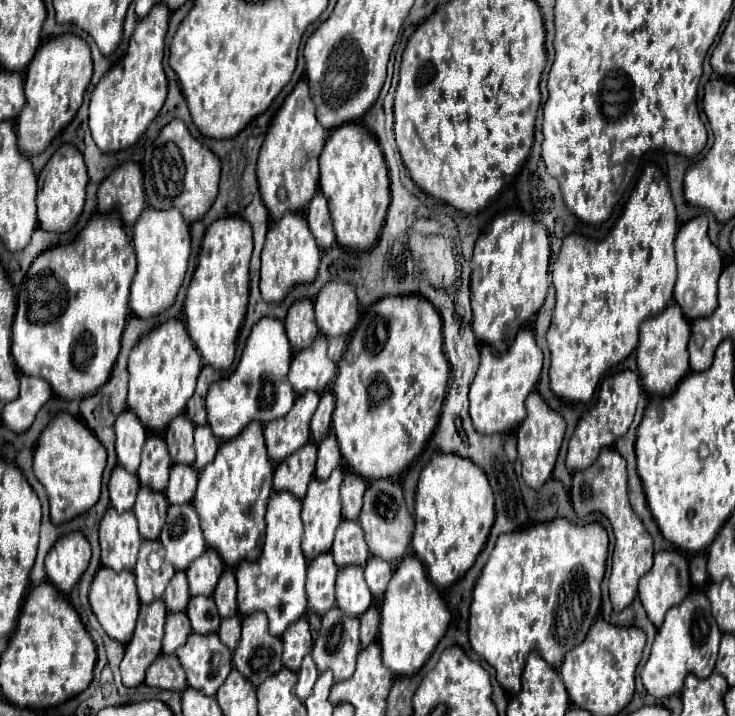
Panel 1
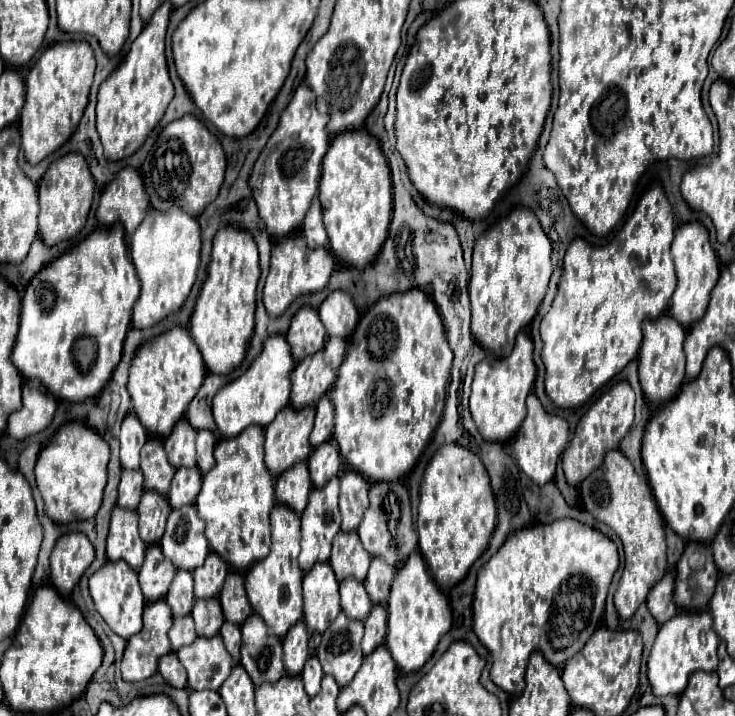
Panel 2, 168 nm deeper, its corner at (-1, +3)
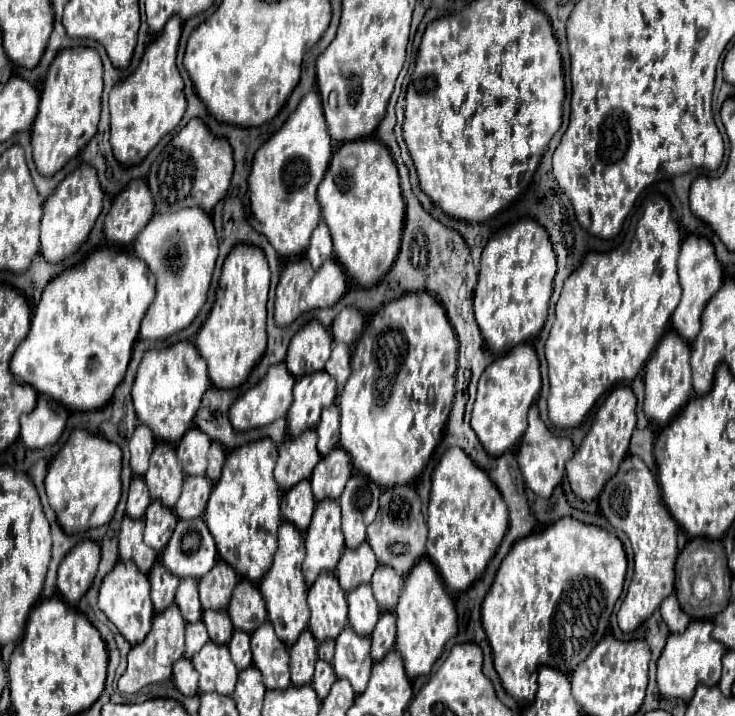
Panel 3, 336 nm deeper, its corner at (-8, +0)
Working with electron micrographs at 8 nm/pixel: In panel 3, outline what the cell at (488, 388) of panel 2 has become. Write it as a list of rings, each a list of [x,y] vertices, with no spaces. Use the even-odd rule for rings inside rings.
[[[522,343],[510,353],[498,357],[484,373],[478,383],[478,395],[472,409],[472,429],[476,431],[486,453],[500,457],[514,449],[526,431],[526,411],[534,403],[540,391],[540,361],[532,345]]]

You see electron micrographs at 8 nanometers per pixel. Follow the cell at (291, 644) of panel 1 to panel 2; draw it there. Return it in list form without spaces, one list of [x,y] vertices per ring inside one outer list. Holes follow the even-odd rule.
[[[299,620],[283,638],[283,662],[287,674],[301,674],[307,658],[309,658],[309,632],[305,620]]]

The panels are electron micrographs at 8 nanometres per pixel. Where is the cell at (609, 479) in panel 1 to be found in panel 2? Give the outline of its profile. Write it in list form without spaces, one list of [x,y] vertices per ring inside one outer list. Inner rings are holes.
[[[609,450],[605,454],[603,464],[579,484],[579,492],[585,510],[591,512],[597,520],[611,526],[623,542],[625,568],[615,592],[615,608],[617,614],[627,620],[633,616],[639,604],[645,602],[649,588],[659,582],[667,570],[663,516],[655,504],[649,484],[635,474],[631,462],[619,450]]]

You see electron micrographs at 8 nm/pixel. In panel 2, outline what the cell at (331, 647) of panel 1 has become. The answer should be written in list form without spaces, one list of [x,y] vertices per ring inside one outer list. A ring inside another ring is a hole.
[[[343,612],[323,632],[321,646],[317,648],[317,658],[323,666],[323,672],[331,674],[339,686],[349,684],[361,668],[361,638],[363,622],[351,620]]]

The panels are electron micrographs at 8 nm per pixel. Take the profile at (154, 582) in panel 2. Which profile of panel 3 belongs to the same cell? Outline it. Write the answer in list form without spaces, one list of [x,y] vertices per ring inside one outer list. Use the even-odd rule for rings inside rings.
[[[160,561],[152,567],[148,579],[150,579],[150,585],[152,585],[154,609],[156,609],[156,613],[160,613],[174,603],[174,595],[176,595],[176,587],[178,587],[180,579],[170,575],[166,571],[166,567],[162,567]]]

